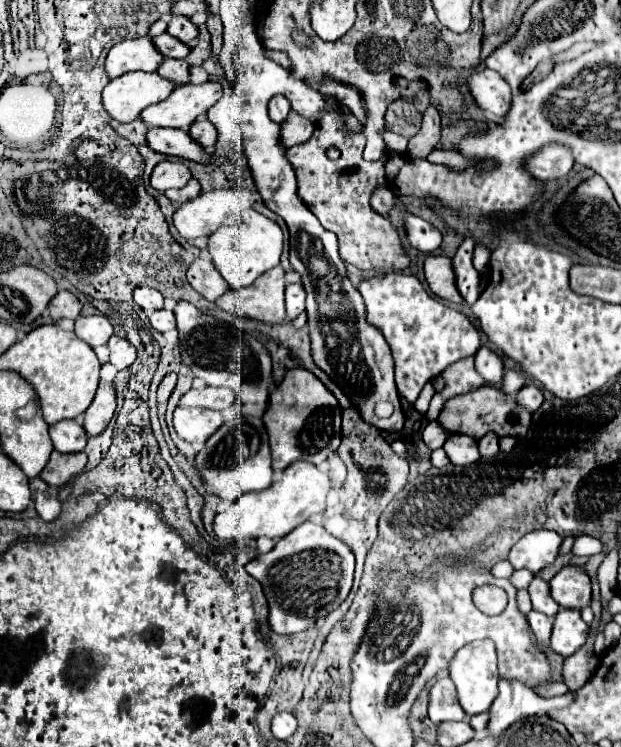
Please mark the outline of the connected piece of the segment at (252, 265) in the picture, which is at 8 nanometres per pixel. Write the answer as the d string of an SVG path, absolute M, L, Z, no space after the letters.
M246 208L240 214L240 222L228 228L218 228L210 236L208 252L212 256L214 266L220 270L220 274L226 278L226 282L232 288L246 288L250 286L262 272L274 268L280 264L280 254L282 254L282 228L262 216L256 210L247 211Z

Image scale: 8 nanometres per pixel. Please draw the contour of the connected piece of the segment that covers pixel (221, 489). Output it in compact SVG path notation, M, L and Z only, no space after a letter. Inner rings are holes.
M240 416L236 422L226 422L208 438L204 452L196 456L196 466L204 484L212 488L222 500L238 500L244 492L264 490L272 484L272 466L270 466L270 442L262 418Z

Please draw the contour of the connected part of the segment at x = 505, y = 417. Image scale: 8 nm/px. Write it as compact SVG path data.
M482 386L478 390L454 396L452 400L446 400L438 422L442 428L448 428L448 432L458 432L458 434L468 434L472 438L482 438L486 432L496 432L498 436L506 436L512 434L518 440L526 438L526 432L530 428L530 420L532 420L532 412L522 408L514 396L504 394L500 388L496 386Z

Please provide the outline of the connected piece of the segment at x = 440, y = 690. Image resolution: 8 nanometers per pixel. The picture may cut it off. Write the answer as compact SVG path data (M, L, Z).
M444 674L436 678L436 684L430 688L430 704L428 704L428 716L434 724L446 722L446 720L464 720L466 714L462 712L456 690L452 680Z

